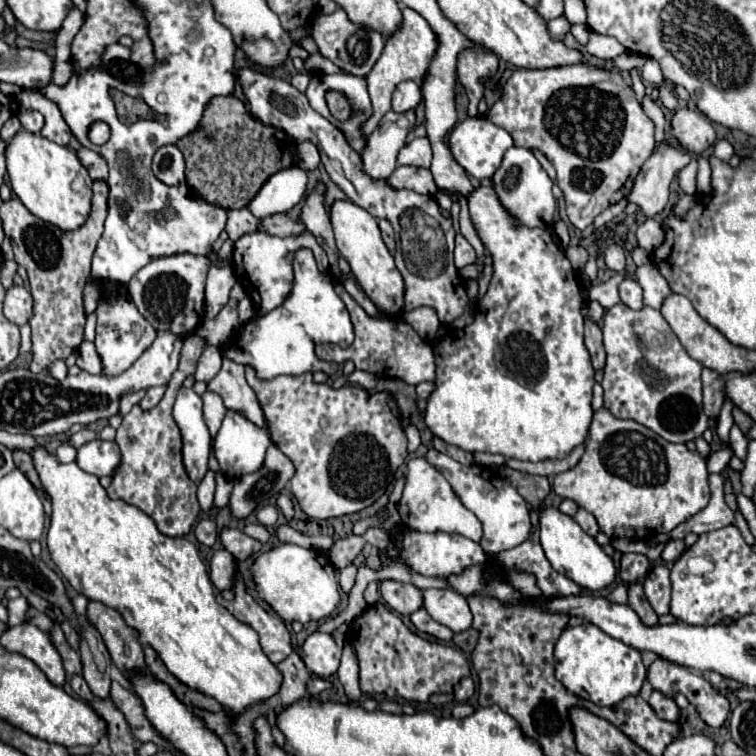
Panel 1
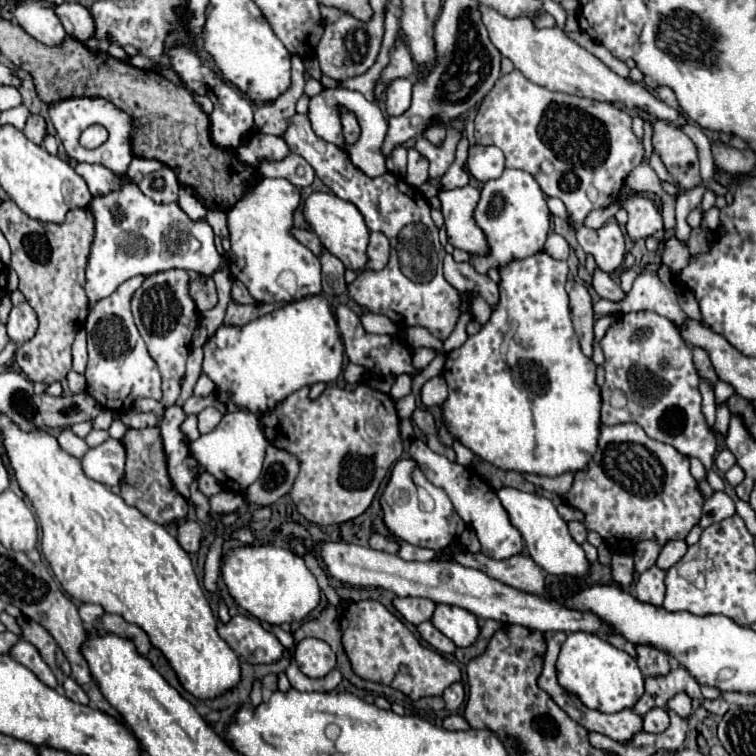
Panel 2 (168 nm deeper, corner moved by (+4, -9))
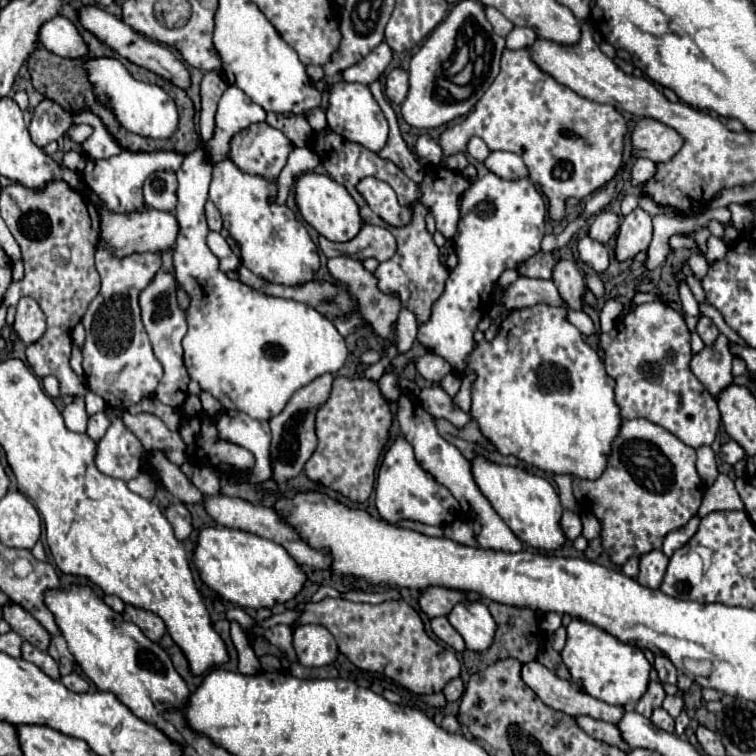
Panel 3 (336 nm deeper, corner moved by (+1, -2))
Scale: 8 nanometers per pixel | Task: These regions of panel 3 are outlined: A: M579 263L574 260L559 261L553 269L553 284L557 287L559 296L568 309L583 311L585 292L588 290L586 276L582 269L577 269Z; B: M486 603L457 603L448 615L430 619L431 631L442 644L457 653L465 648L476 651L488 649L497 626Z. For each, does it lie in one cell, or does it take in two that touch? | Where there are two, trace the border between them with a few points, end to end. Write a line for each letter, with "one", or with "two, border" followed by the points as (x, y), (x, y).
A: one
B: two, border (446, 615), (446, 619), (462, 638), (466, 647)

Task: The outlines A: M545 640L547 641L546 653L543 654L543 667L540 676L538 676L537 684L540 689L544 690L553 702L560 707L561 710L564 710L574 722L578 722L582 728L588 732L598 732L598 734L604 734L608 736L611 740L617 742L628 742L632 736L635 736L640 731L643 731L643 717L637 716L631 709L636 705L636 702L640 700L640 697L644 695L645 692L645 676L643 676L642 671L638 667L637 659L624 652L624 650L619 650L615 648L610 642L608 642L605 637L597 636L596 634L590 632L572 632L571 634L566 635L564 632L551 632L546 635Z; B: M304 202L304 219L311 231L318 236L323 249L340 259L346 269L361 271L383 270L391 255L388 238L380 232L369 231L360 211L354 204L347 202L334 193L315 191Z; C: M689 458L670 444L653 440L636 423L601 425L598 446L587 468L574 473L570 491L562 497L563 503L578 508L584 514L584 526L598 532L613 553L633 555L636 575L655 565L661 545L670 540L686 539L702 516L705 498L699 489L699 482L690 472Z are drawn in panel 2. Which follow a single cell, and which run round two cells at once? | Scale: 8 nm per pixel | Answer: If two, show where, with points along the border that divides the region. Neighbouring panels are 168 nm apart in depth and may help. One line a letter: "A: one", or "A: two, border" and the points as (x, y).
A: two, border (567, 635), (560, 645), (554, 665), (557, 681), (592, 709), (606, 713), (630, 709)
B: two, border (371, 231), (365, 248), (365, 255), (367, 257), (365, 268)
C: two, border (660, 545), (654, 539), (643, 539), (635, 547), (632, 552), (633, 554)

